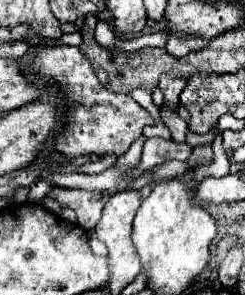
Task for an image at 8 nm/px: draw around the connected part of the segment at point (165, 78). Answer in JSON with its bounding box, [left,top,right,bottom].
[160,74,186,110]

